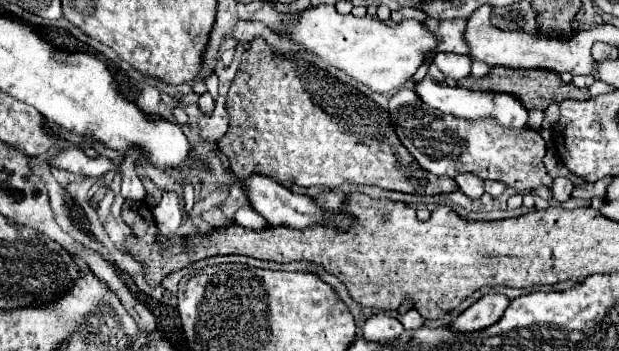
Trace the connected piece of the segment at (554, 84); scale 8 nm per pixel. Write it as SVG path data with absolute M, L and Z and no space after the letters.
M492 67L490 73L486 77L466 77L460 79L456 83L462 89L470 89L470 91L494 91L494 93L510 93L514 95L518 101L522 101L522 105L532 111L532 109L540 109L544 111L550 103L560 103L566 99L588 99L590 93L588 89L578 89L572 83L564 85L560 81L560 75L552 73L552 71L540 71L540 69L506 69L506 67Z

